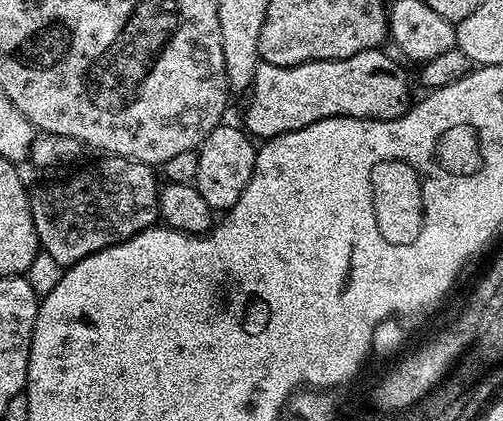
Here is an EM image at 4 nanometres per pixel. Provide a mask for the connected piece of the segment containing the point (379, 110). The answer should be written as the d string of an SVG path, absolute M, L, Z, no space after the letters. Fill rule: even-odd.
M383 48L363 49L362 51L358 51L358 55L350 55L346 59L338 59L337 61L307 61L301 65L270 65L267 63L260 63L254 71L250 92L247 94L247 97L249 96L248 106L244 109L243 128L247 130L253 138L271 139L280 137L283 133L289 133L295 129L313 125L327 117L363 117L369 121L392 121L395 117L402 116L410 107L410 100L408 101L408 81L404 78L403 71L400 70L384 52L385 50Z

